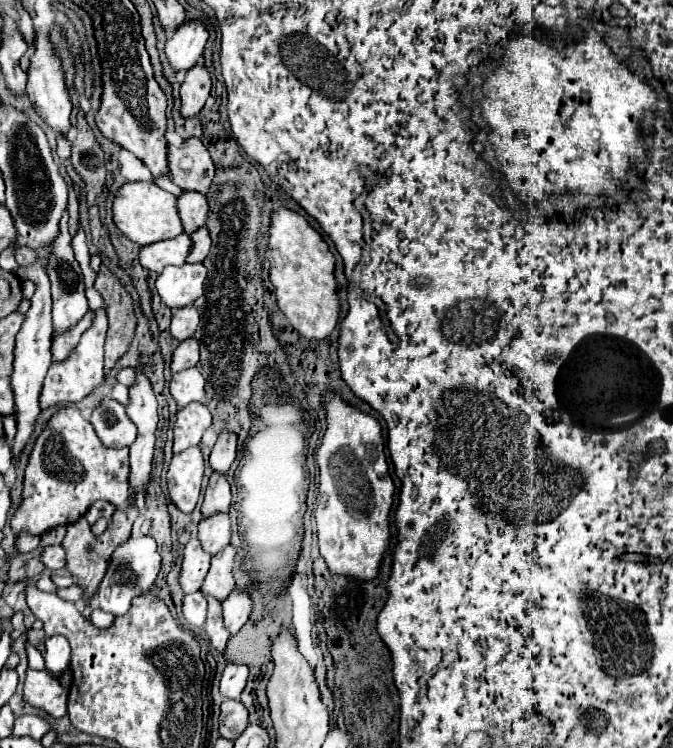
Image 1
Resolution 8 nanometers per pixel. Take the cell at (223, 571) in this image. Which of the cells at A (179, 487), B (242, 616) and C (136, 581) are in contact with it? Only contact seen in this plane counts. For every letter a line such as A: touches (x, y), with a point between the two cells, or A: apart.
A: apart
B: touches (228, 595)
C: apart

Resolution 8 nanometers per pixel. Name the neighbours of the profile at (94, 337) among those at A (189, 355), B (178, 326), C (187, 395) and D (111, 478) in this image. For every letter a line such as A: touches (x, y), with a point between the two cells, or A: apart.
A: apart
B: apart
C: apart
D: touches (66, 405)

